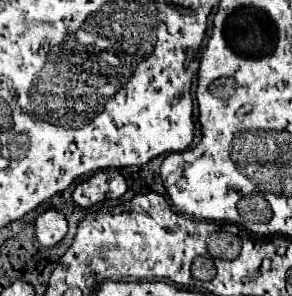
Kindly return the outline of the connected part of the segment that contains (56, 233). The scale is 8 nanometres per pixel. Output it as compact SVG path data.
M48 209L40 215L40 239L48 239L48 247L54 247L58 241L62 241L66 231L68 223L62 213Z

